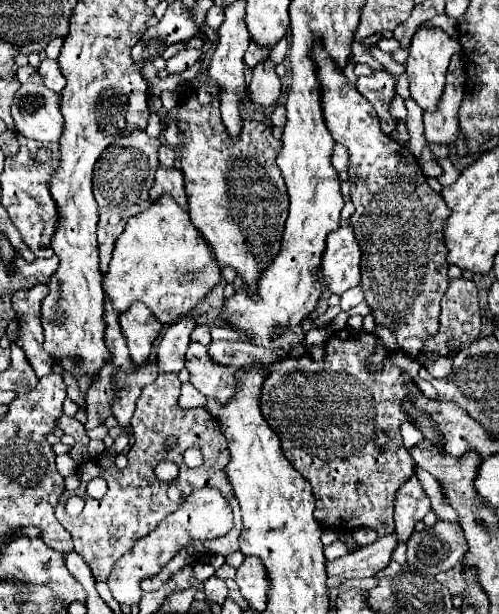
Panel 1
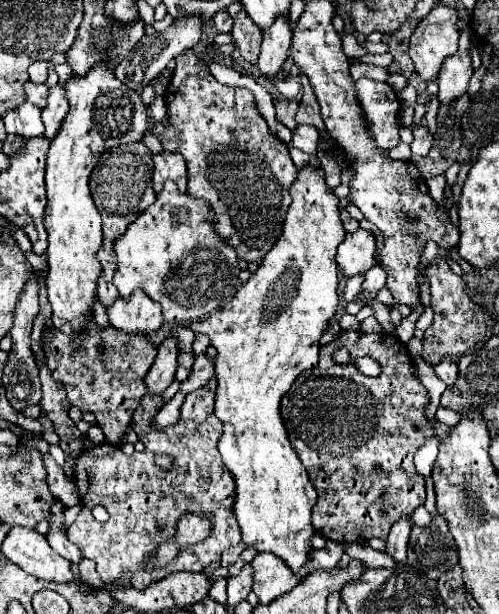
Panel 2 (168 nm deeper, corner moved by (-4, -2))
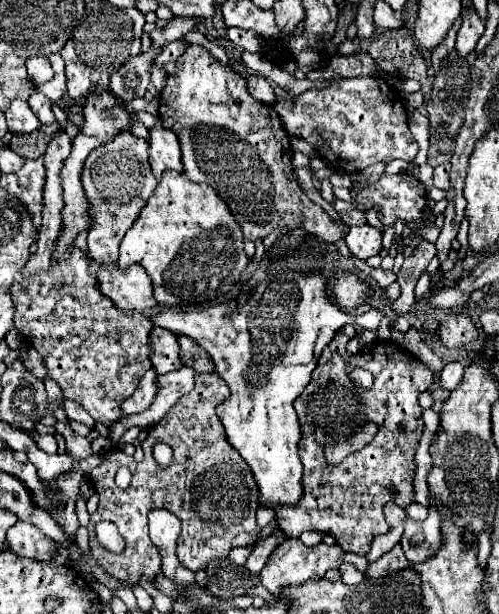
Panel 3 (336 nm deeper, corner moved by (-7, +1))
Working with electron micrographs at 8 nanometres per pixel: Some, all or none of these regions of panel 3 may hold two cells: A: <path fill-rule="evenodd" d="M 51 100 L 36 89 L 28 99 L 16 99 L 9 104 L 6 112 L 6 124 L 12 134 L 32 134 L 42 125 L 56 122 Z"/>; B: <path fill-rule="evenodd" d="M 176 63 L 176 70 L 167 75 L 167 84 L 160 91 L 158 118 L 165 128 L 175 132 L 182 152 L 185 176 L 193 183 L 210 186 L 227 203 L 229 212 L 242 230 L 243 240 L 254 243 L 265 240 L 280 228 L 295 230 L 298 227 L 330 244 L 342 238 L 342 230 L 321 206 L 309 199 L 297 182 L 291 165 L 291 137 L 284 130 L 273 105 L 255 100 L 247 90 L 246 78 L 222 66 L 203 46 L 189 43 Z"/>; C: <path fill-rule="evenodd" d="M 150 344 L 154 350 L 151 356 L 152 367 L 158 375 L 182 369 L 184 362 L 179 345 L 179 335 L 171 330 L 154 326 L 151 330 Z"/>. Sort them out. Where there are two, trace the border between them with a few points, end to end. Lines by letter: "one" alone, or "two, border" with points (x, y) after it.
A: two, border (27, 100), (30, 109), (41, 125)
B: one
C: one

